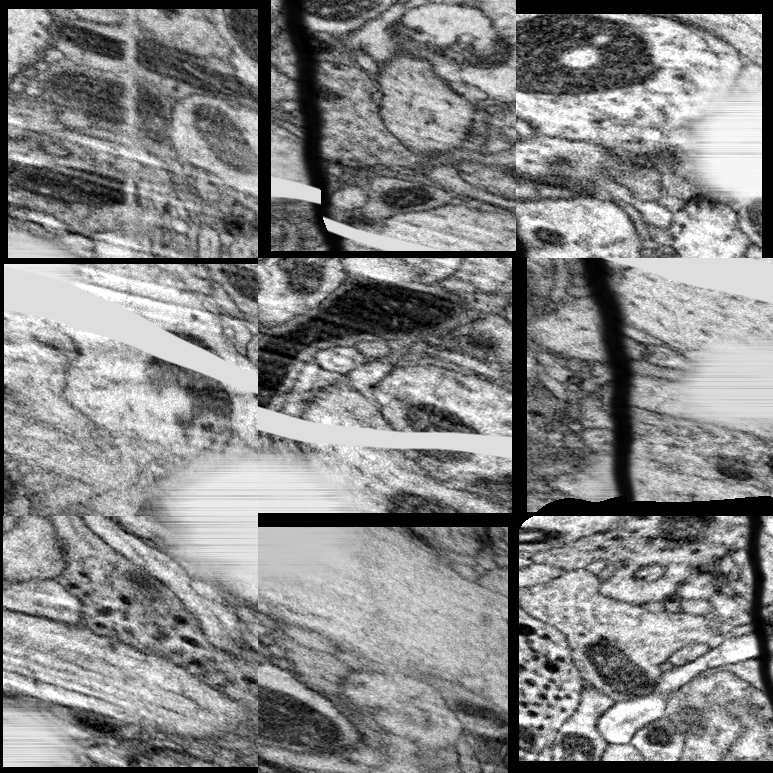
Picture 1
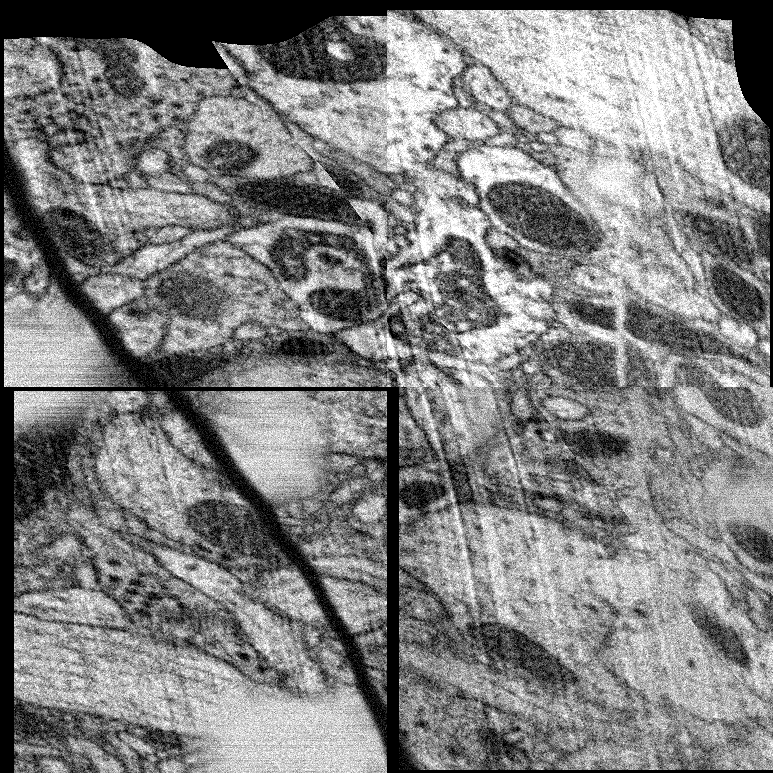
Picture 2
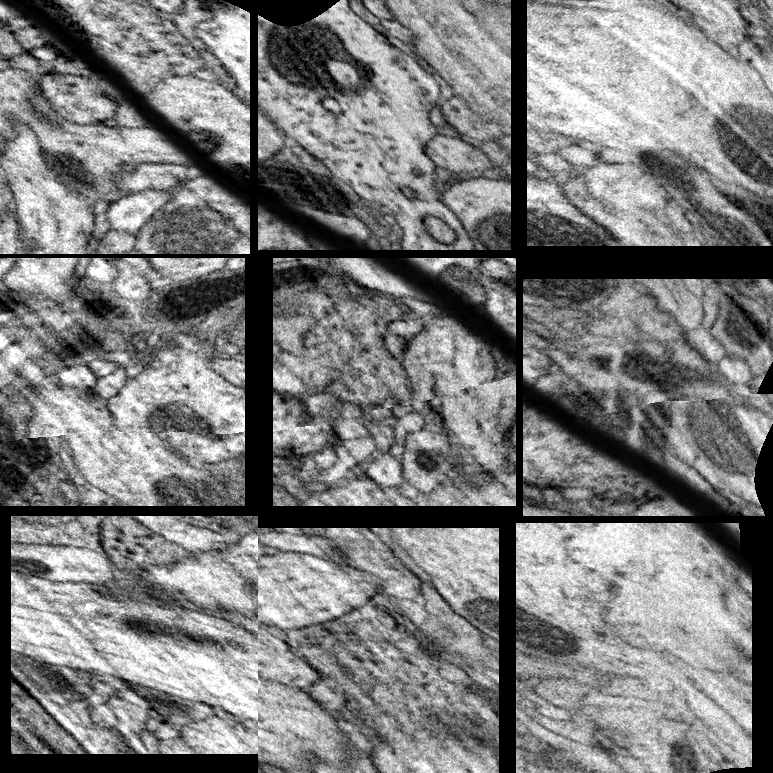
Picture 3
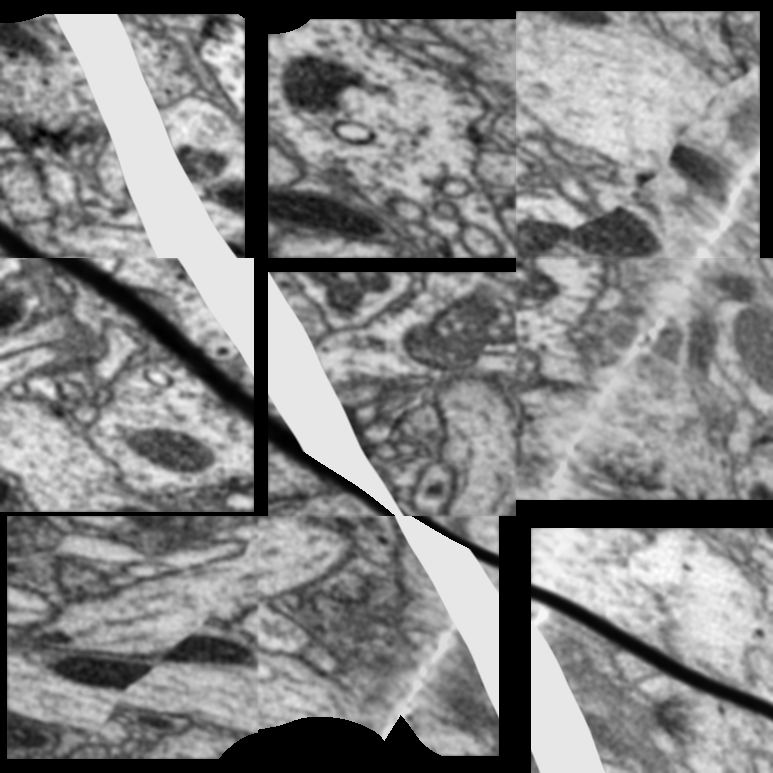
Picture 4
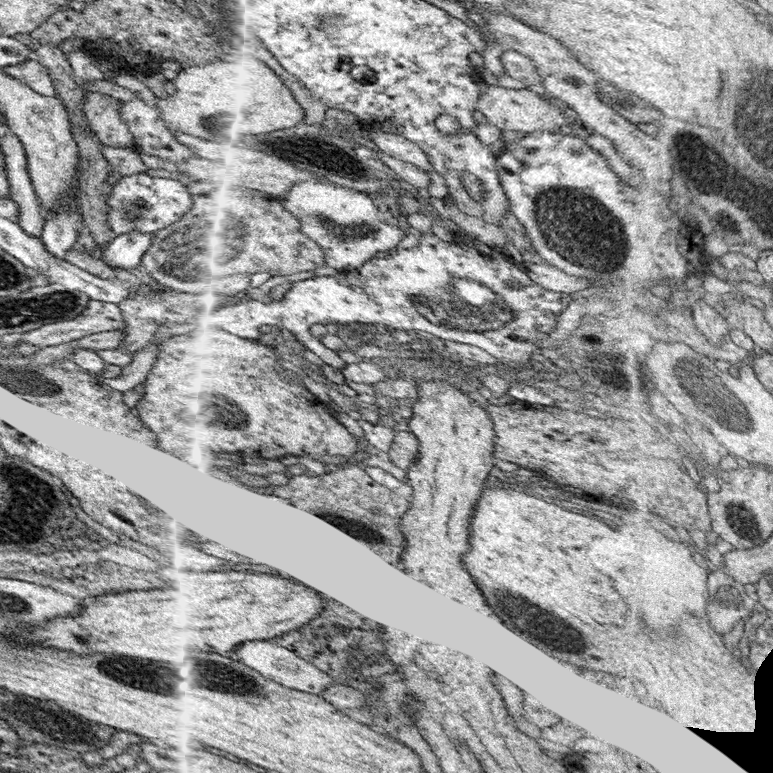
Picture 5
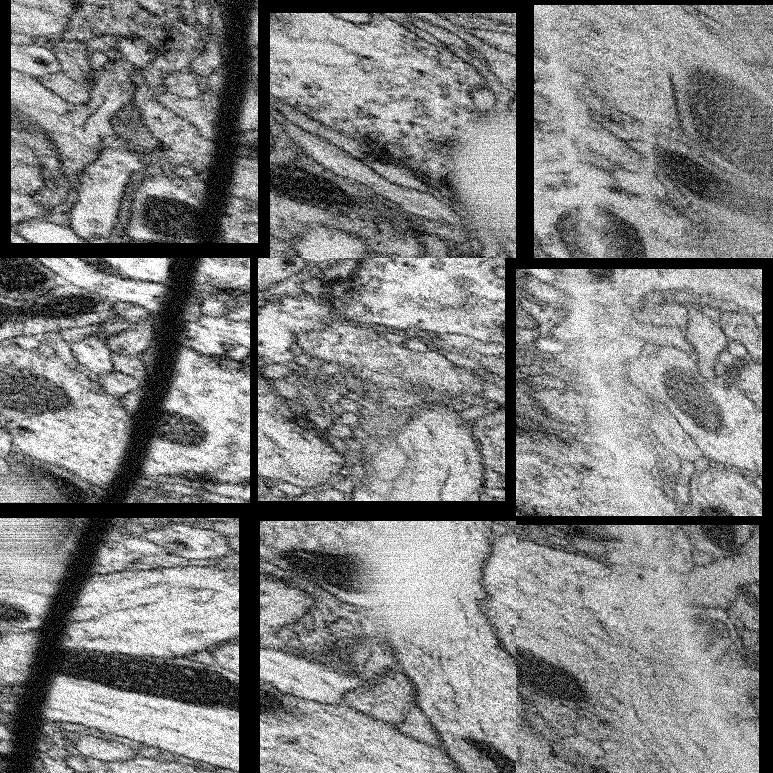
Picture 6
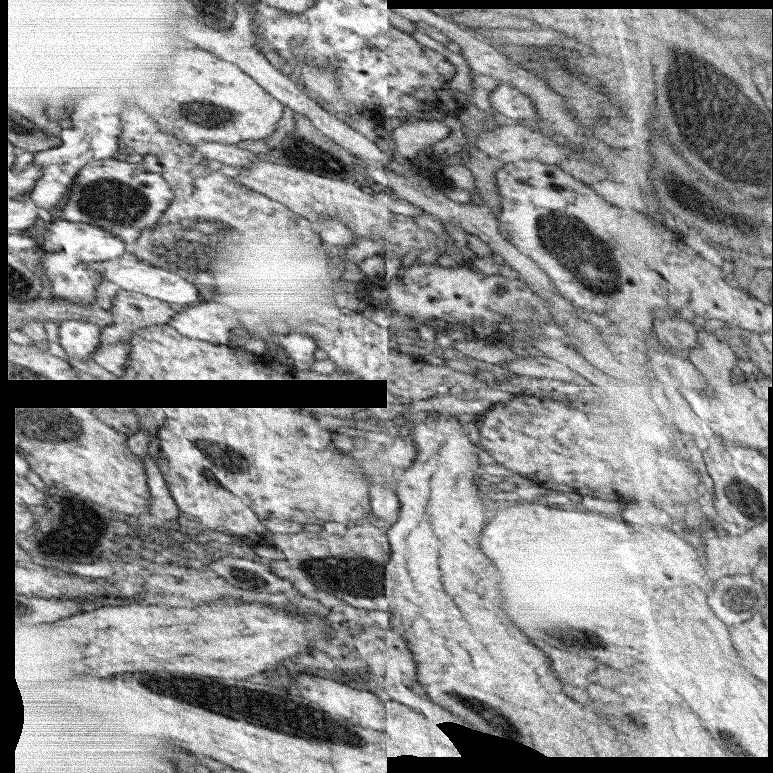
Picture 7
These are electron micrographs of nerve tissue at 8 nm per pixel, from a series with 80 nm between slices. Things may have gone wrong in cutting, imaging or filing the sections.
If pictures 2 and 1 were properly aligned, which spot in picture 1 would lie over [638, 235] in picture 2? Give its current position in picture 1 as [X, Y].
[422, 751]

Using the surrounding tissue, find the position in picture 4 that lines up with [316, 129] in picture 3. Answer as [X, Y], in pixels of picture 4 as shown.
[335, 157]

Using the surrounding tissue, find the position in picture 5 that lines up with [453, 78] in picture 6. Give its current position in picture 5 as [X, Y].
[447, 37]

